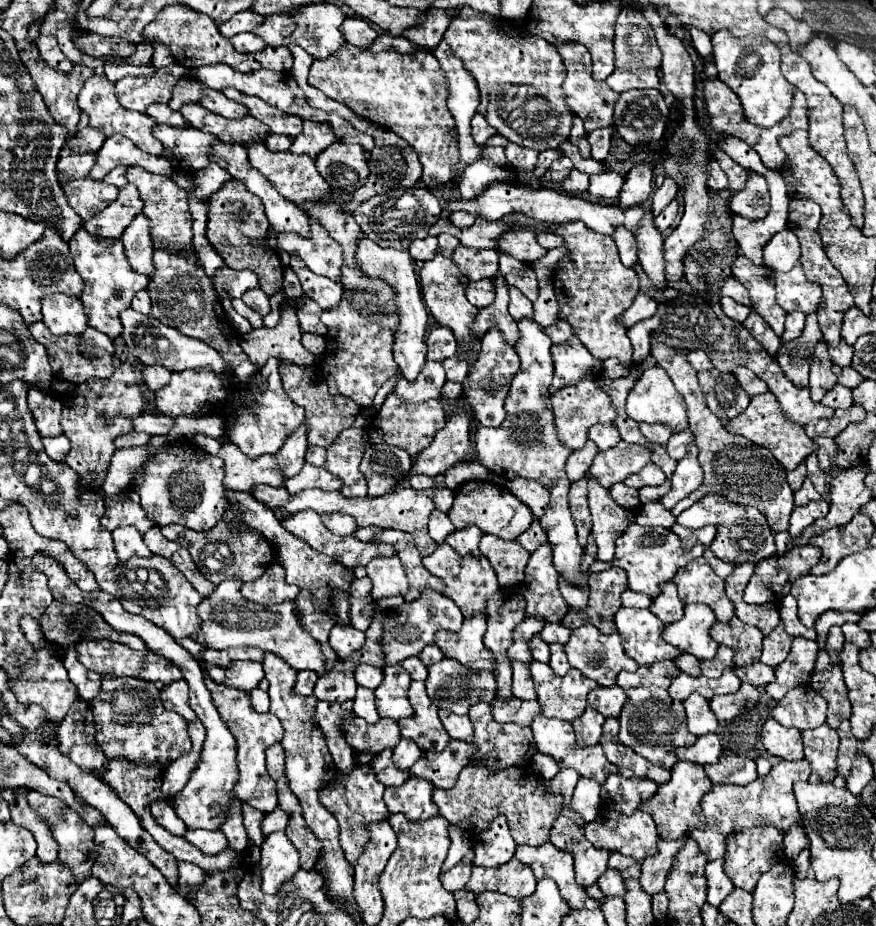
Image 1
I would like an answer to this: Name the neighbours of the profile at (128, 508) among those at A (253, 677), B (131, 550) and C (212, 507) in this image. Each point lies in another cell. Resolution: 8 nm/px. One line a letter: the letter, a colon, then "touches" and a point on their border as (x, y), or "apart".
A: apart
B: touches (129, 525)
C: touches (142, 507)

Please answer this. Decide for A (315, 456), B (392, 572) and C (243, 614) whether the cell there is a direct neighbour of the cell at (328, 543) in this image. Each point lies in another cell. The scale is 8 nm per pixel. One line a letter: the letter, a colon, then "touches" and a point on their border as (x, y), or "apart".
A: apart
B: touches (380, 556)
C: apart

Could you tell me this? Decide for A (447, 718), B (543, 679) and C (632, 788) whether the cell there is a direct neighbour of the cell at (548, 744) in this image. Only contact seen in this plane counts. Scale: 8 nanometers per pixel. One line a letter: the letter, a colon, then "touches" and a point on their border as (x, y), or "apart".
A: apart
B: touches (555, 718)
C: touches (608, 775)

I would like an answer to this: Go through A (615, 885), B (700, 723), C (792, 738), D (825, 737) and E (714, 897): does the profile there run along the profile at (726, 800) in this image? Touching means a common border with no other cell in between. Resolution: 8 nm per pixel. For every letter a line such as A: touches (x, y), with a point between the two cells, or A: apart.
A: apart
B: apart
C: touches (790, 760)
D: touches (810, 766)
E: touches (715, 859)

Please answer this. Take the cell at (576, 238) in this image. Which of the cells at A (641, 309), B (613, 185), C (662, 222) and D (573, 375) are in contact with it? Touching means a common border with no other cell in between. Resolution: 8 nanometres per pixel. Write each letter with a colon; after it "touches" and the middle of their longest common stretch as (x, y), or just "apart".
A: touches (625, 310)
B: apart
C: apart
D: touches (587, 348)

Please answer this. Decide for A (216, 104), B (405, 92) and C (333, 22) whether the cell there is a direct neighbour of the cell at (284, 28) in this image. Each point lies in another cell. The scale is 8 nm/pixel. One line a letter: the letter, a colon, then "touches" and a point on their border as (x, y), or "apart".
A: apart
B: apart
C: touches (294, 27)

